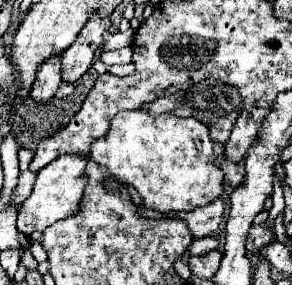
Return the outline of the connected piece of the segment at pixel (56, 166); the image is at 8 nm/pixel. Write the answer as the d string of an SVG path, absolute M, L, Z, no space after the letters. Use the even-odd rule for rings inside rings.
M61 155L53 163L43 167L41 173L37 173L35 187L27 197L27 201L19 207L19 215L17 215L17 229L23 235L29 237L33 231L45 231L49 225L79 213L81 197L85 191L85 165L87 165L87 157Z

